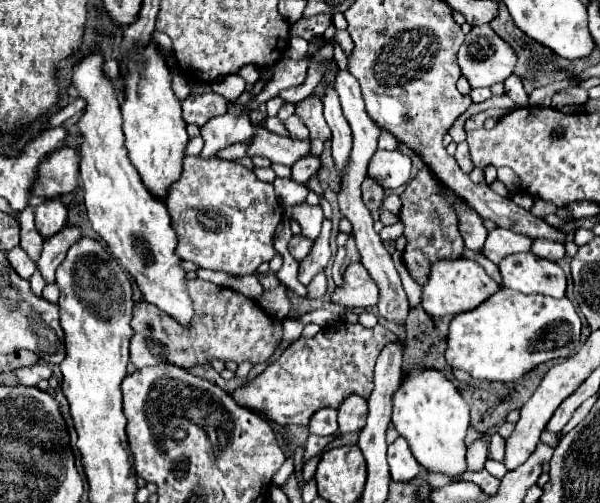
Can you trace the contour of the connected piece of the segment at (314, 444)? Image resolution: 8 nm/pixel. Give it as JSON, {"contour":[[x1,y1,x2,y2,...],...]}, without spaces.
{"contour":[[338,433,325,437,310,434,305,444,305,462,310,460,319,452,323,451,325,446,330,444,334,439,336,439,339,436,340,434]]}

